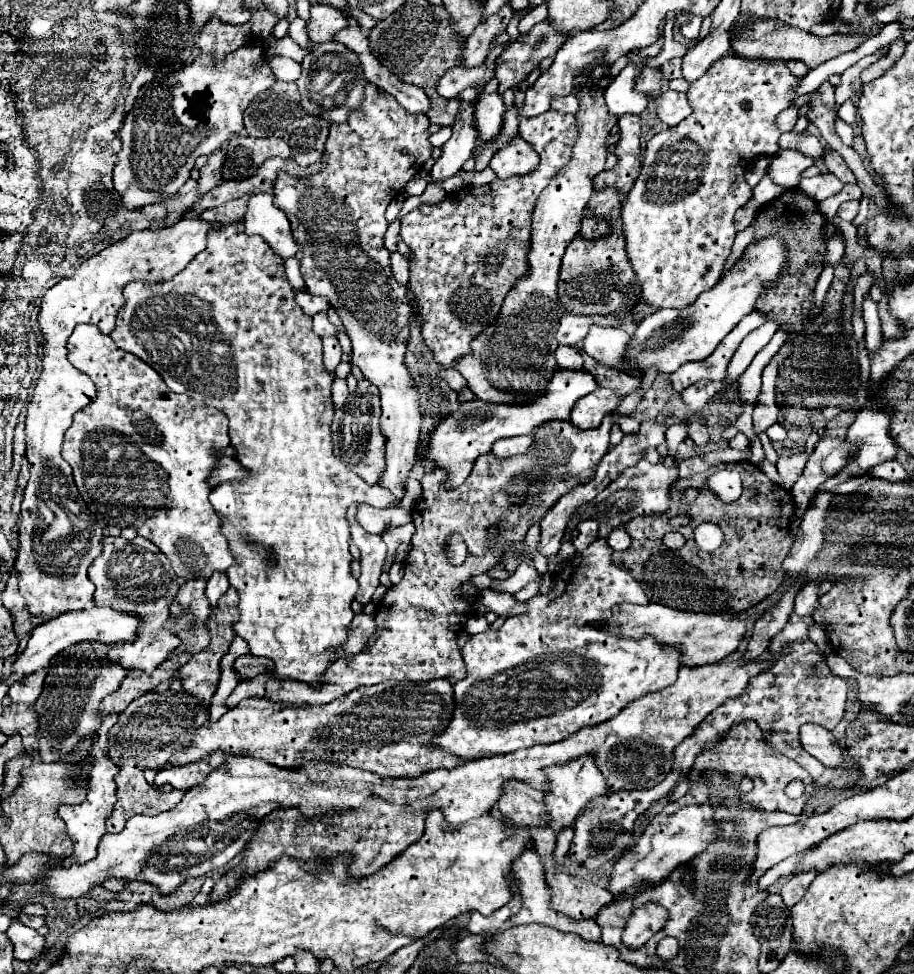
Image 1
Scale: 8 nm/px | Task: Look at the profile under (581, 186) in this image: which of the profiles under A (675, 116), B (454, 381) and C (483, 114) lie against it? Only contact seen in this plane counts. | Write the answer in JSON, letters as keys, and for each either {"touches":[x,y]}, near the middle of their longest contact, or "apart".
{"A":"apart","B":{"touches":[462,376]},"C":"apart"}

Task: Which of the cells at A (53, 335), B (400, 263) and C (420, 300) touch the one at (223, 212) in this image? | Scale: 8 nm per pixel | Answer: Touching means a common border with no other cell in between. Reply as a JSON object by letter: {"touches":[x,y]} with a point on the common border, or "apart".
{"A":{"touches":[206,220]},"B":"apart","C":"apart"}

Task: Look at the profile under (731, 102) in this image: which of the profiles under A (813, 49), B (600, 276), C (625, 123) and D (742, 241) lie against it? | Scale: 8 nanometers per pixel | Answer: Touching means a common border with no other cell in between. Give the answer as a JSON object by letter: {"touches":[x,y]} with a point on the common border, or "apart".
{"A":{"touches":[840,54]},"B":{"touches":[626,252]},"C":{"touches":[637,176]},"D":{"touches":[730,252]}}

